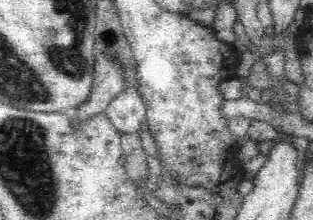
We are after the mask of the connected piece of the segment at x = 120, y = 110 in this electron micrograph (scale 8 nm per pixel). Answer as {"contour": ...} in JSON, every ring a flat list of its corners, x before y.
{"contour":[[125,84,124,91,108,104,106,117,120,135,136,133,147,122,146,105,136,87]]}

